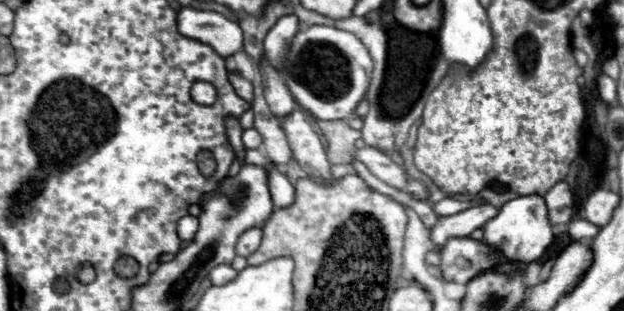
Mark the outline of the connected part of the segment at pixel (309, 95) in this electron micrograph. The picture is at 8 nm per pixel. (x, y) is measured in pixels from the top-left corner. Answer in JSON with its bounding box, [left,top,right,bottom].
[283,25,373,121]

